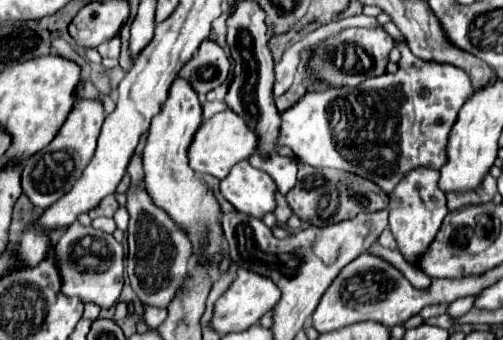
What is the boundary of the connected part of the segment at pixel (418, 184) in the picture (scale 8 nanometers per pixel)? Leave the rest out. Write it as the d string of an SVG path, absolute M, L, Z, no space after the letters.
M416 167L414 171L408 171L390 193L390 201L388 201L390 231L398 241L400 253L412 265L428 249L428 243L432 243L432 239L436 237L442 225L444 215L448 213L446 197L440 191L438 181L440 181L440 171L430 169L430 167Z

